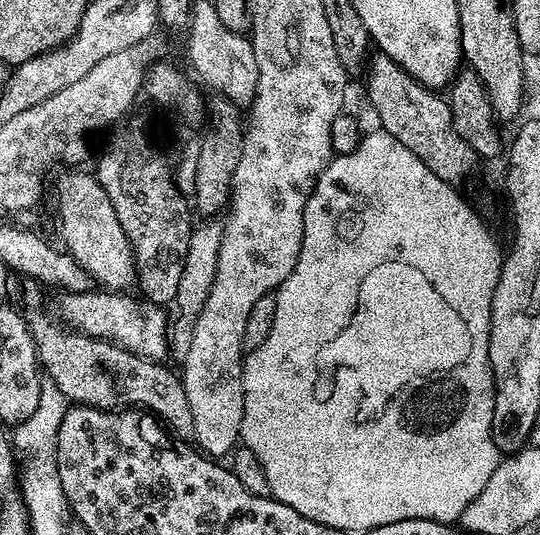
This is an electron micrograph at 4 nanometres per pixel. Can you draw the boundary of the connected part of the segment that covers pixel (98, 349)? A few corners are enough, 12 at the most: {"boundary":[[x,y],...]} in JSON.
{"boundary":[[24,284],[38,365],[67,396],[146,409],[194,440],[183,380],[68,329]]}

